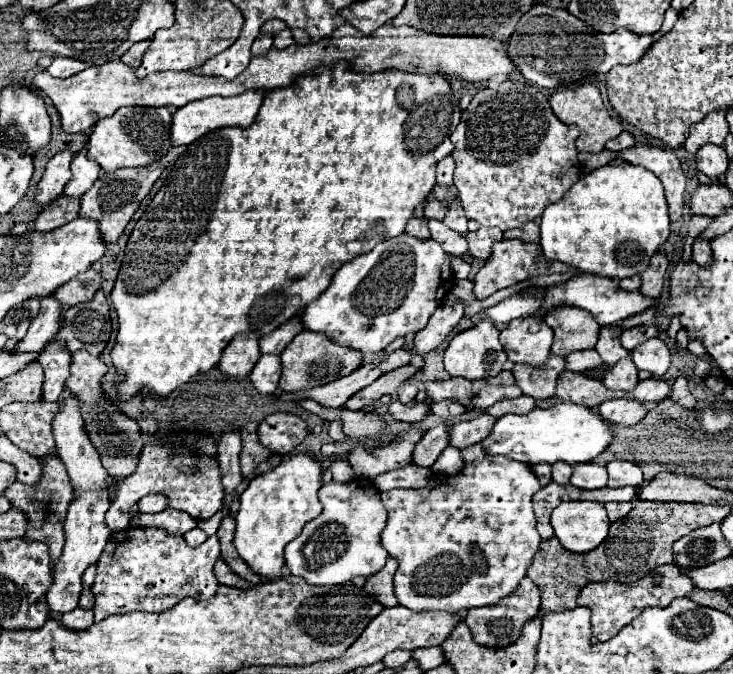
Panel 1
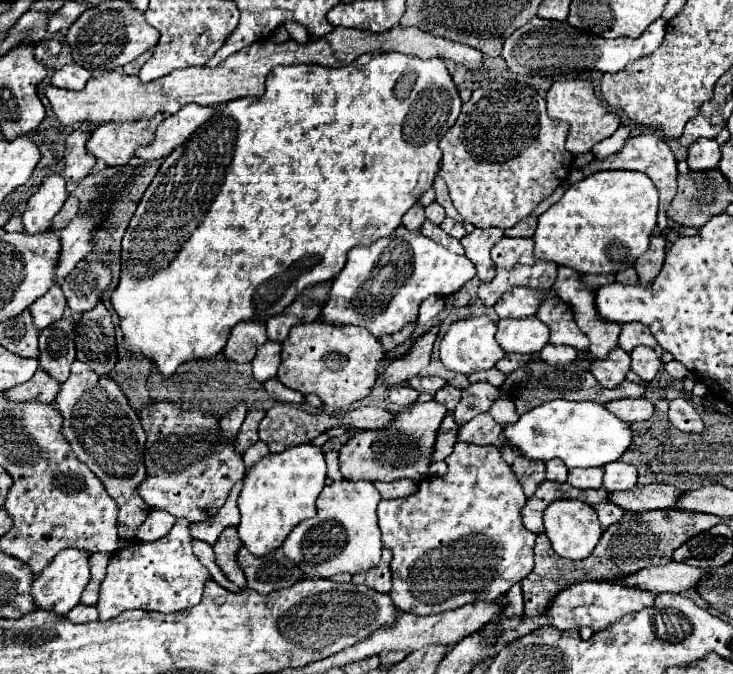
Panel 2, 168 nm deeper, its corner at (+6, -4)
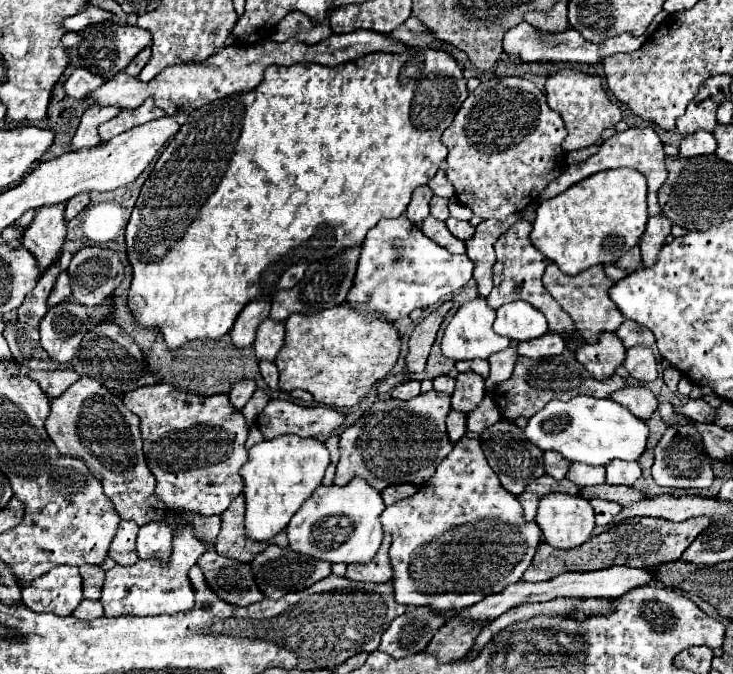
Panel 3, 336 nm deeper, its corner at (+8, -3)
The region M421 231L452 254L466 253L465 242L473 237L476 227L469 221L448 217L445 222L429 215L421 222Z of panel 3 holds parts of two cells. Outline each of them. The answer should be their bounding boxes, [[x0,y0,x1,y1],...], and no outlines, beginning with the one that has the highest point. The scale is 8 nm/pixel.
[[420,215,466,253],[445,217,476,242]]

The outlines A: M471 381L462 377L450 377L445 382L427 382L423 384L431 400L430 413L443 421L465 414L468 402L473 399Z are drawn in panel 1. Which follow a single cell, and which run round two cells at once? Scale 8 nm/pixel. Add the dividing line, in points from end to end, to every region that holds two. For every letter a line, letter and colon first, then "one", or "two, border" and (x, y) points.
A: two, border (434, 401), (452, 398), (466, 407)

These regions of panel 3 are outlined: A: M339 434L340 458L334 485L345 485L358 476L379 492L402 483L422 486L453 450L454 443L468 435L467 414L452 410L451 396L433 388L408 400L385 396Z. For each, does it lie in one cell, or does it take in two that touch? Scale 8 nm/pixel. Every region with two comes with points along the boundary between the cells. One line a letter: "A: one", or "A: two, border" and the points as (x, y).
A: two, border (451, 409), (445, 417), (445, 428), (447, 436), (453, 444)

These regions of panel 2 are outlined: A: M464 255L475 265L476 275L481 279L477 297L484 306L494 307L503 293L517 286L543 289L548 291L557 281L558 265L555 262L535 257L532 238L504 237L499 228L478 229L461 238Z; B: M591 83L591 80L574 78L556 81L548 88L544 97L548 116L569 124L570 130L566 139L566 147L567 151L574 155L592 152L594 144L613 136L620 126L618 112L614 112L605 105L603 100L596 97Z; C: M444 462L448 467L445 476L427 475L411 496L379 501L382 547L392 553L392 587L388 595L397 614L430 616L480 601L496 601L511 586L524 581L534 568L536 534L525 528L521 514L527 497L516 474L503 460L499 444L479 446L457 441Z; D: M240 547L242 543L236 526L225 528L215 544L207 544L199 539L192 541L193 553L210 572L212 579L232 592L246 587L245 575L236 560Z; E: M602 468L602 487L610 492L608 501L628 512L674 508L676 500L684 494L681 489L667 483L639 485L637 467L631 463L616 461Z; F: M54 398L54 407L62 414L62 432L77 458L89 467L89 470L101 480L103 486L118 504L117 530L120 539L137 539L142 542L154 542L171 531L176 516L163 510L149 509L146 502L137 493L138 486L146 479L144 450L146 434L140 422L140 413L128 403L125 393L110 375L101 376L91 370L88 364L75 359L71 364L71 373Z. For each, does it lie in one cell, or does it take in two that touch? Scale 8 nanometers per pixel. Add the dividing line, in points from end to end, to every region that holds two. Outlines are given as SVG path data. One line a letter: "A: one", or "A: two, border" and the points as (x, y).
A: two, border (503, 236), (492, 246), (489, 252), (495, 265), (494, 275), (489, 280), (482, 282)
B: one
C: one
D: two, border (212, 544), (214, 561), (218, 568), (239, 589)
E: two, border (638, 484), (628, 489), (612, 491), (610, 493)
F: two, border (152, 510), (140, 524), (135, 533), (136, 538)

